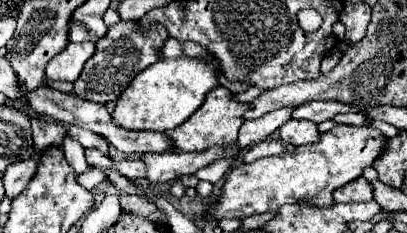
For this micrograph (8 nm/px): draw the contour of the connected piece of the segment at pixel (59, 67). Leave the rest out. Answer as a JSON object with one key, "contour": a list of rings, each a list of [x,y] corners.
{"contour":[[[70,42],[58,56],[54,56],[48,62],[46,76],[56,82],[74,82],[80,76],[84,62],[92,54],[94,54],[94,42],[82,42],[82,44]]]}

